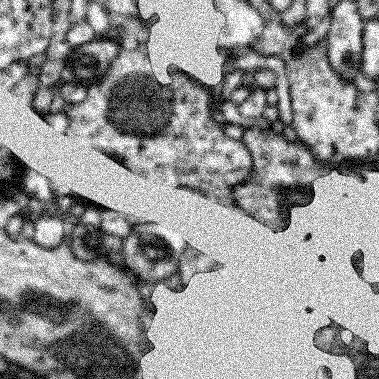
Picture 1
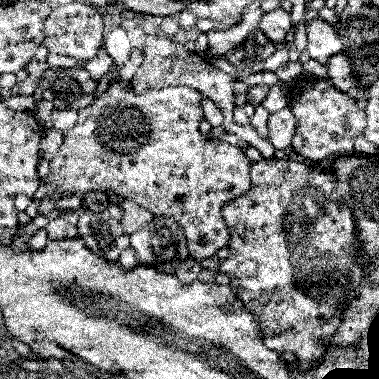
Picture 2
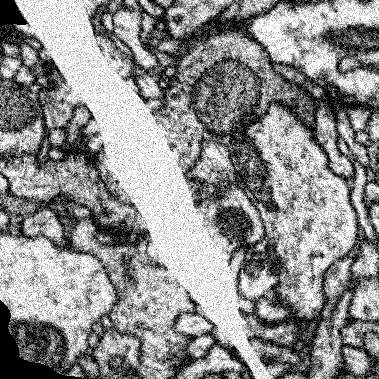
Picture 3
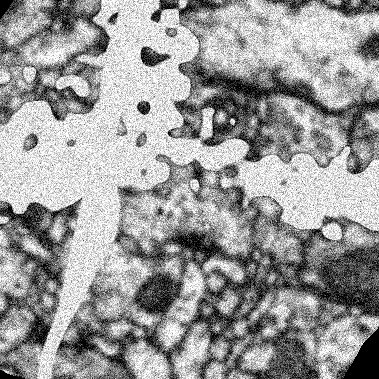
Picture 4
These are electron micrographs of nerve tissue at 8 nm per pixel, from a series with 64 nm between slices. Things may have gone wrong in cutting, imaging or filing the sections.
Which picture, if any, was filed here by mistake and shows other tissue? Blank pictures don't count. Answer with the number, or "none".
3

